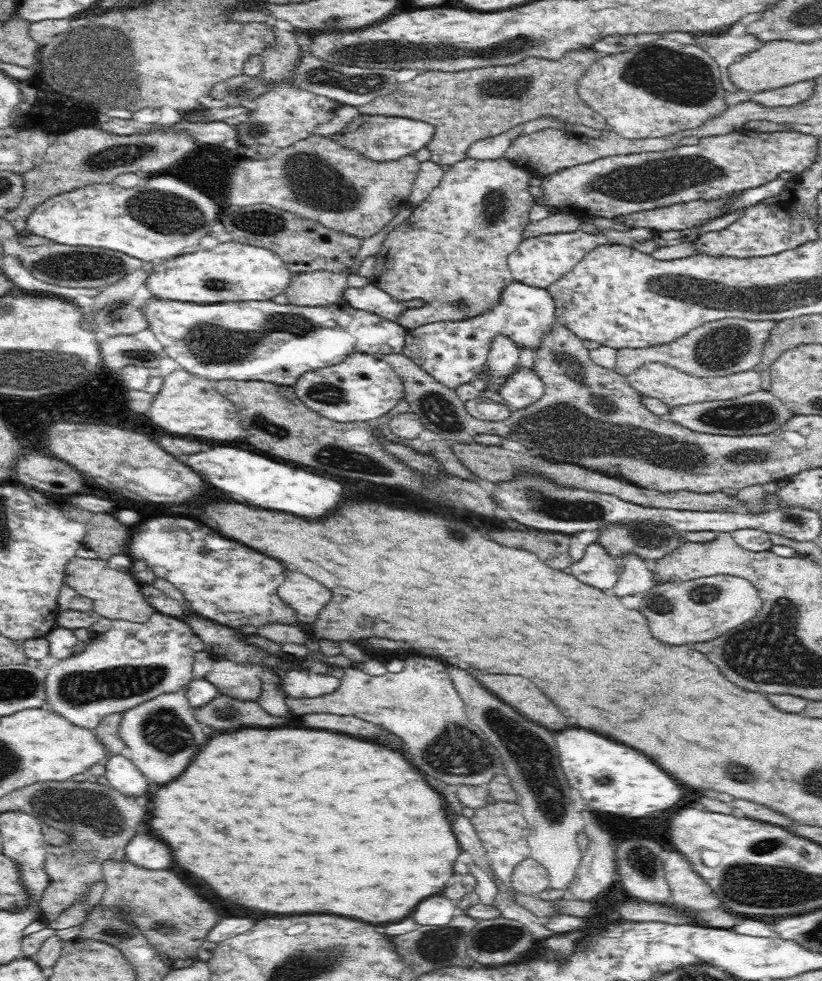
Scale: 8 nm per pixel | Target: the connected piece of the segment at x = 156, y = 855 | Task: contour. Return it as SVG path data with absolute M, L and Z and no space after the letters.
M148 832L134 835L124 853L130 863L148 869L166 870L174 864L174 858L170 858L170 850L166 850L166 846L162 846L162 842L158 842L158 838Z

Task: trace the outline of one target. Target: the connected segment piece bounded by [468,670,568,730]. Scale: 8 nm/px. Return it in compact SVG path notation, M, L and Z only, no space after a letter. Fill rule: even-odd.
M468 670L474 678L492 690L500 700L514 706L526 718L540 722L540 726L550 730L566 728L566 716L554 706L528 678L506 676L506 674L482 674L482 670Z

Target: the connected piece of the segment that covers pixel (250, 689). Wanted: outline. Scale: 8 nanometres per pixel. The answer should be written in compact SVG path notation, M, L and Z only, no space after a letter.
M216 660L204 678L214 684L222 696L238 700L256 700L262 694L262 672L262 666L242 666L234 661Z

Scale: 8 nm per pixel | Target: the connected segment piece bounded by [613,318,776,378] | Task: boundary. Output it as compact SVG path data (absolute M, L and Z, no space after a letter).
M738 318L705 322L693 328L688 334L666 344L617 350L617 359L613 369L626 377L628 374L634 374L642 364L660 362L700 378L723 377L755 370L761 362L766 339L774 326L776 326L776 321L752 321Z

